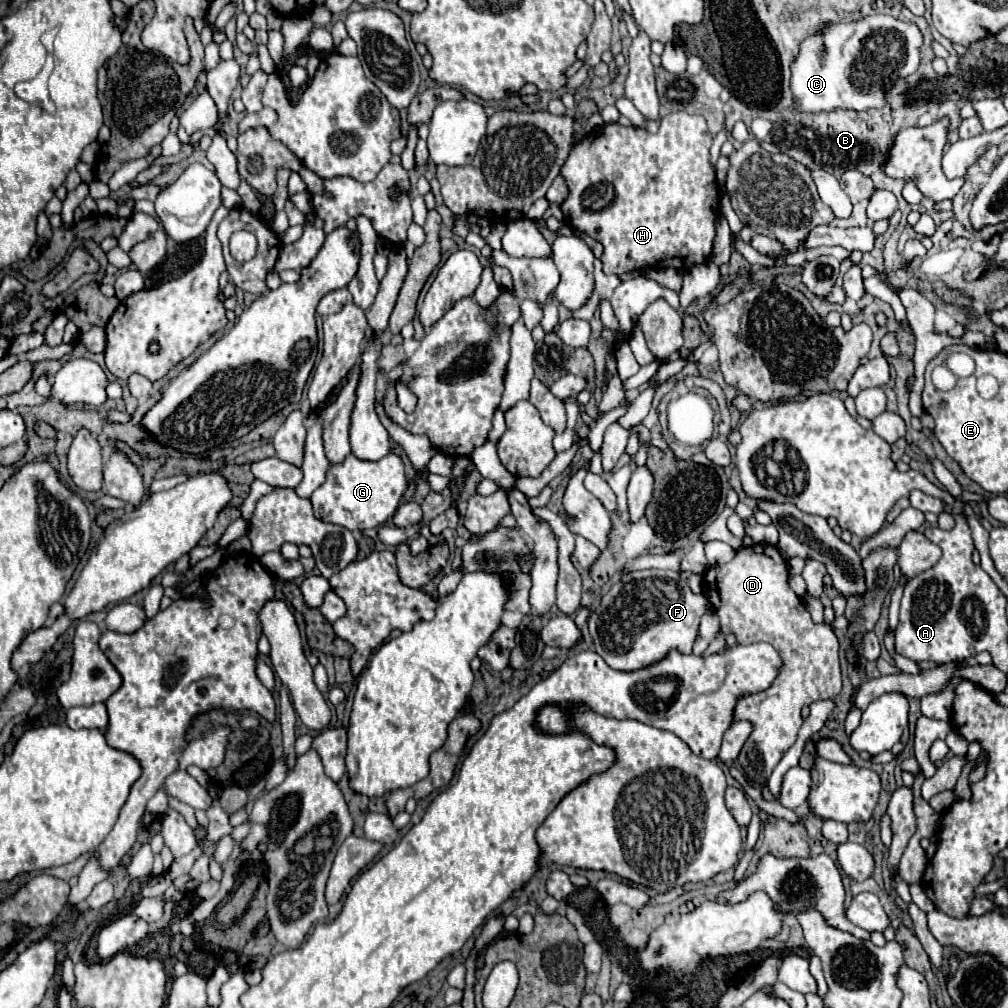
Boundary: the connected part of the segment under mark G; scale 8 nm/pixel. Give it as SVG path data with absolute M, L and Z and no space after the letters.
M350 453L342 463L330 465L326 481L312 493L310 503L320 521L346 527L348 531L364 531L384 525L394 515L404 493L406 475L404 463L398 455L388 453L380 461L364 461Z

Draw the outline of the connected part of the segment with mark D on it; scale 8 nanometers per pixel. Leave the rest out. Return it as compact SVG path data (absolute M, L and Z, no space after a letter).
M754 545L754 547L740 547L738 553L730 563L724 563L720 567L710 567L704 573L704 593L712 603L712 609L720 617L720 633L724 635L734 635L738 645L748 645L748 643L758 643L766 641L770 643L782 657L782 667L778 671L776 681L758 693L744 695L738 699L734 707L734 719L746 719L752 723L752 733L746 739L738 761L746 773L748 779L756 781L762 785L772 769L778 765L782 755L794 745L796 735L802 725L800 709L804 705L810 705L820 699L834 699L842 691L842 681L840 681L840 659L838 659L838 639L832 631L830 625L816 625L810 619L810 613L806 611L802 599L790 589L788 585L788 567L782 555L778 553L776 547L772 545Z

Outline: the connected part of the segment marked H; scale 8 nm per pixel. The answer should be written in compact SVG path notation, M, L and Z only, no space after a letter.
M678 111L660 119L660 131L656 135L640 127L612 123L602 125L572 147L560 171L570 187L570 195L560 207L564 221L572 229L594 237L604 245L602 269L606 275L624 275L650 265L686 271L688 267L710 259L716 219L720 215L720 193L708 155L710 145L712 135L704 117Z

